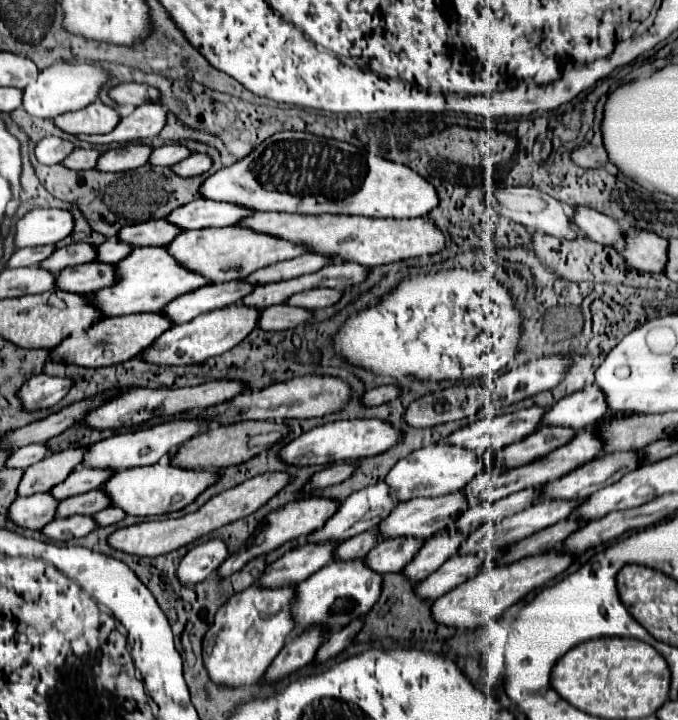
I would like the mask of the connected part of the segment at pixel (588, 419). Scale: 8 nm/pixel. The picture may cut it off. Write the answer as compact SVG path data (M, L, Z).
M593 384L557 400L541 418L541 426L567 426L581 430L607 412L603 392Z

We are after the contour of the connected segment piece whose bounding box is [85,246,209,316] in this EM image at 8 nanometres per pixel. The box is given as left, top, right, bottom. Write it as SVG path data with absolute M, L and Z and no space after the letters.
M131 248L127 258L115 264L117 270L117 284L107 286L105 290L97 290L93 294L87 294L89 302L95 302L97 310L105 316L125 316L135 312L159 312L167 302L175 300L177 296L197 290L209 280L201 278L199 274L193 274L185 270L175 258L171 258L163 248Z

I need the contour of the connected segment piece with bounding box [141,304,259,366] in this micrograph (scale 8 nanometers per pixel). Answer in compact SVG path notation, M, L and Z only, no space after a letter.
M233 304L233 306L225 306L221 310L201 314L195 320L173 326L165 334L161 334L153 342L153 346L147 346L145 352L141 352L141 360L149 362L149 364L159 364L159 366L203 364L207 358L221 356L223 352L237 346L257 326L257 318L259 318L259 310L243 306L243 304Z

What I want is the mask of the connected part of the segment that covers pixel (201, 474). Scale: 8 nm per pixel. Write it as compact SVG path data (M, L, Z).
M157 462L153 466L141 466L133 470L119 470L101 486L105 494L109 494L111 506L117 506L125 510L129 516L157 516L157 514L169 514L175 510L185 508L189 502L193 502L205 488L209 488L217 480L215 472L209 470L185 470L185 468L173 468L167 462Z

